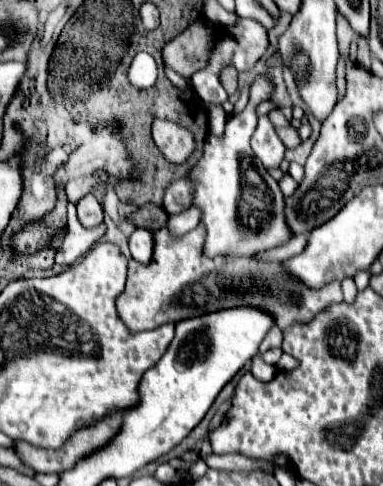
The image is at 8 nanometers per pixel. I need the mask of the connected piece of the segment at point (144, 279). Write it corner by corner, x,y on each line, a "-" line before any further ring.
162,227
154,231
154,239
156,251
152,263
142,265
129,259
126,287
116,297
118,317
124,321
130,333
150,331
168,321
178,323
196,315
238,307
244,303
256,303
256,307
276,311
278,327
288,329
292,325
306,325
330,305
342,303
340,283
328,283
328,287
322,287
320,291
308,291
308,287
300,287
300,283
288,279
288,275
280,271
280,263
256,263
252,257
204,257
202,227
196,227
182,237
172,237
168,229

